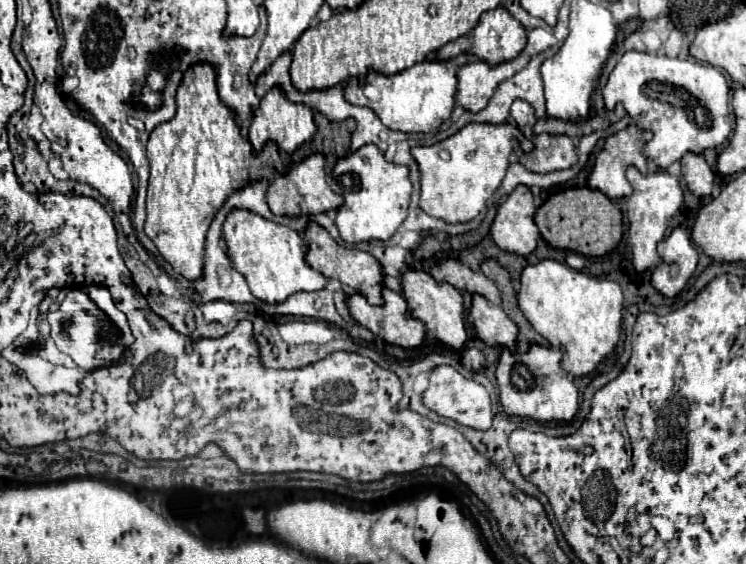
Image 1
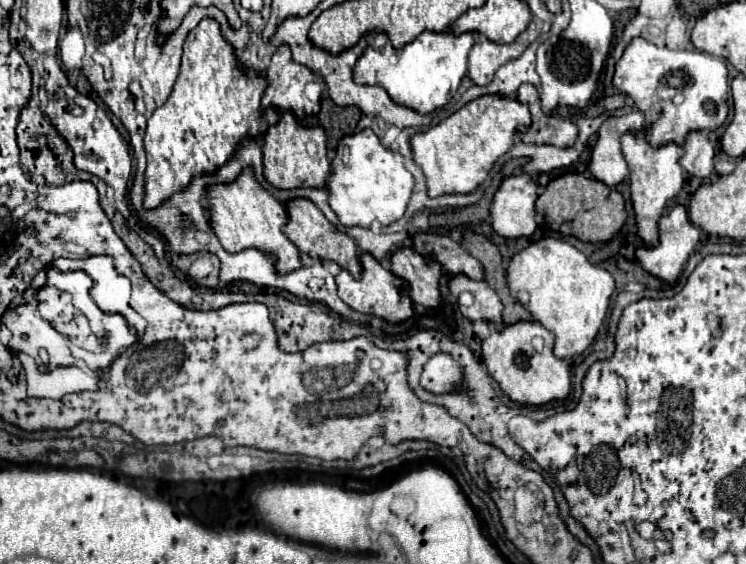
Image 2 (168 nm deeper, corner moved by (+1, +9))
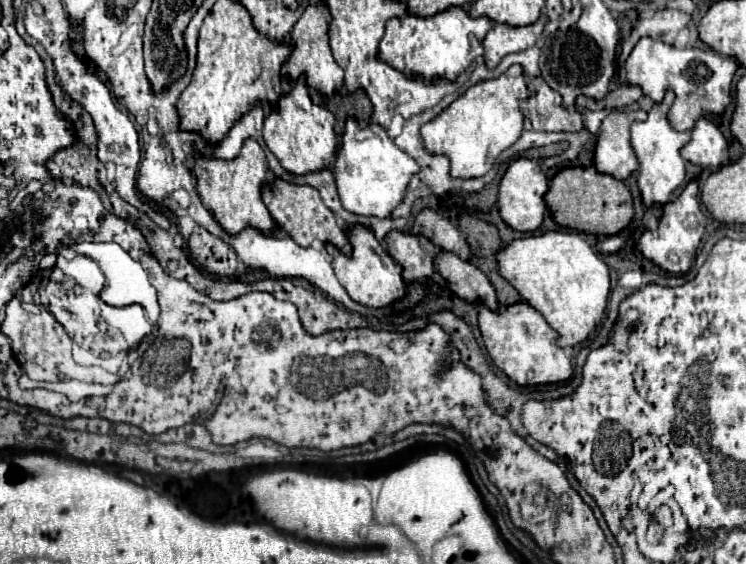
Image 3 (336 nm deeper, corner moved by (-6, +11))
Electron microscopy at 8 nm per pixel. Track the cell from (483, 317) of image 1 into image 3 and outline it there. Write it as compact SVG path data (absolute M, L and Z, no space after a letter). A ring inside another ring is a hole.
M440 252L434 264L440 276L446 280L448 288L456 292L462 300L470 304L482 302L492 312L498 312L496 290L490 284L490 280L480 272L478 266L460 260L456 254L446 254L446 252Z

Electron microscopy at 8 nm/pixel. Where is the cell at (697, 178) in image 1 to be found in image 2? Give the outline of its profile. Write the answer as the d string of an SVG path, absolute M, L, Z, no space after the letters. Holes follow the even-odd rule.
M689 132L683 144L685 154L679 158L679 164L697 178L709 178L713 172L713 146L701 132Z

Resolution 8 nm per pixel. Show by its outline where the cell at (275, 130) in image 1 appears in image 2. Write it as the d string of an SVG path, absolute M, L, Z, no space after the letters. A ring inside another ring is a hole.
M281 44L277 48L265 76L267 76L267 88L261 98L263 110L267 106L275 106L279 110L295 112L297 118L319 112L319 104L313 104L305 96L305 84L311 80L321 82L321 76L311 68L297 64L291 58L291 50L287 48L287 44Z

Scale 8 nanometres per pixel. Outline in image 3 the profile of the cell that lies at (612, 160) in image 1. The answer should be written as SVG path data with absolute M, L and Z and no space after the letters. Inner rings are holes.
M614 110L606 116L594 154L598 172L610 174L616 180L626 180L632 172L638 170L638 160L630 146L630 124L634 120L646 120L646 116L648 114L644 110Z

